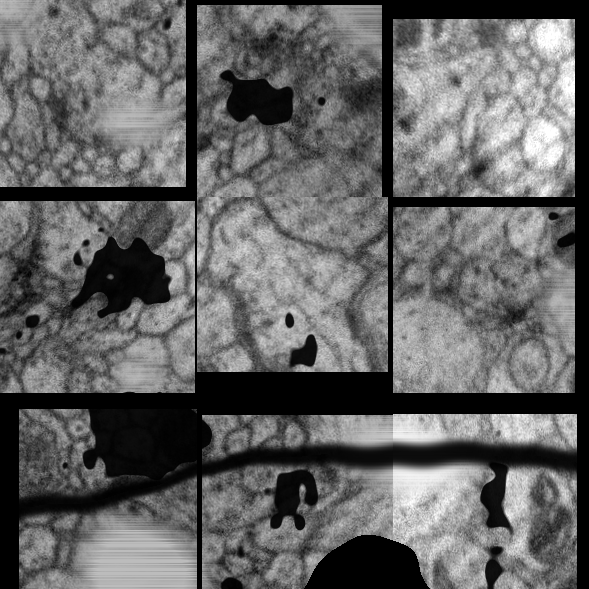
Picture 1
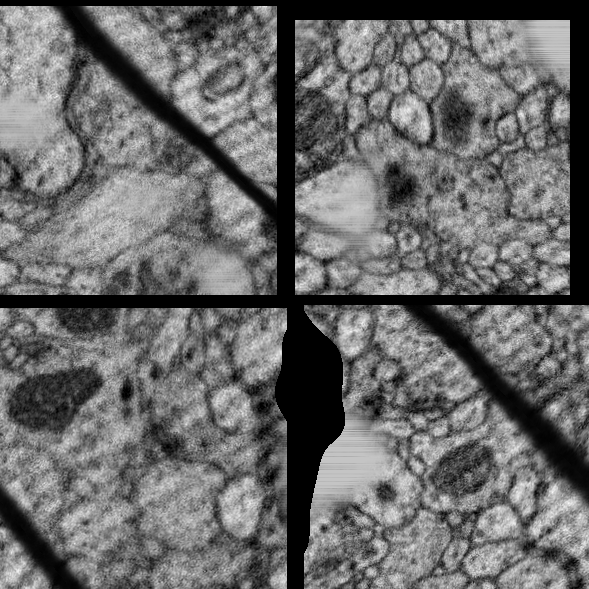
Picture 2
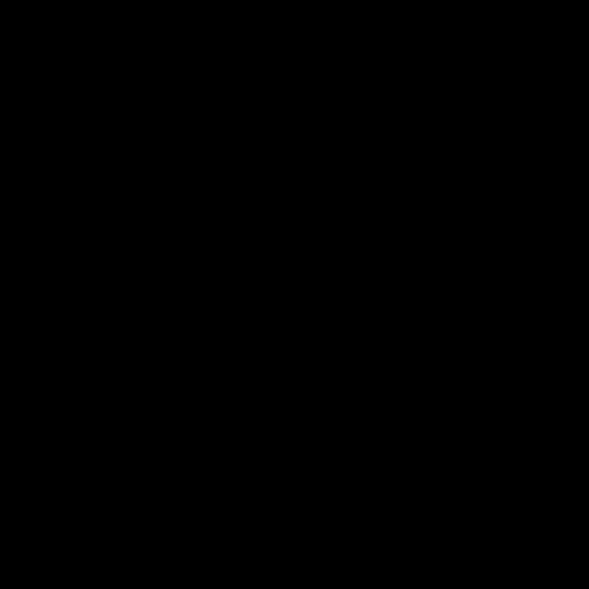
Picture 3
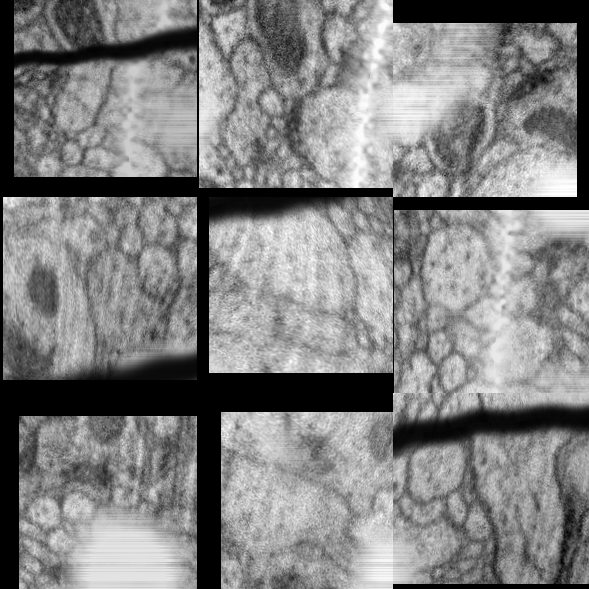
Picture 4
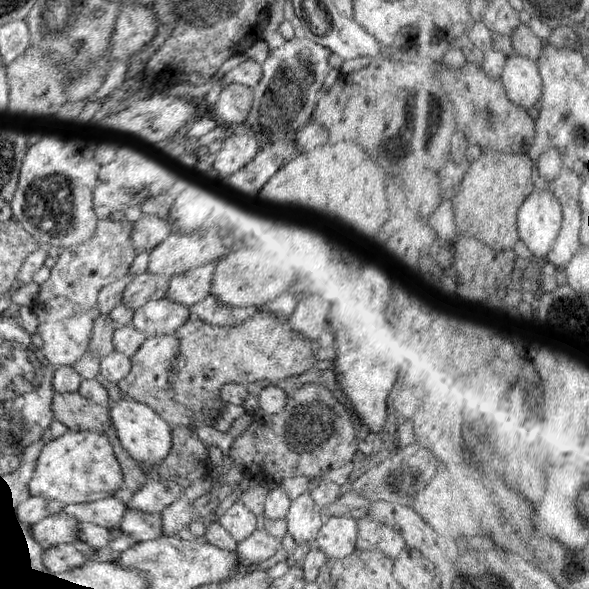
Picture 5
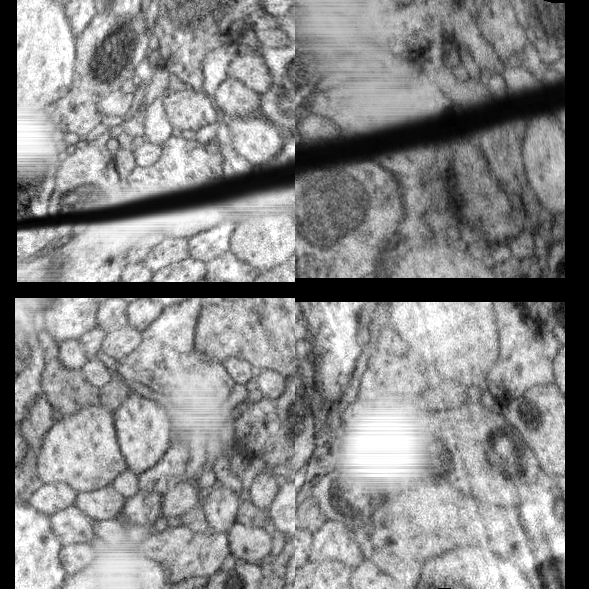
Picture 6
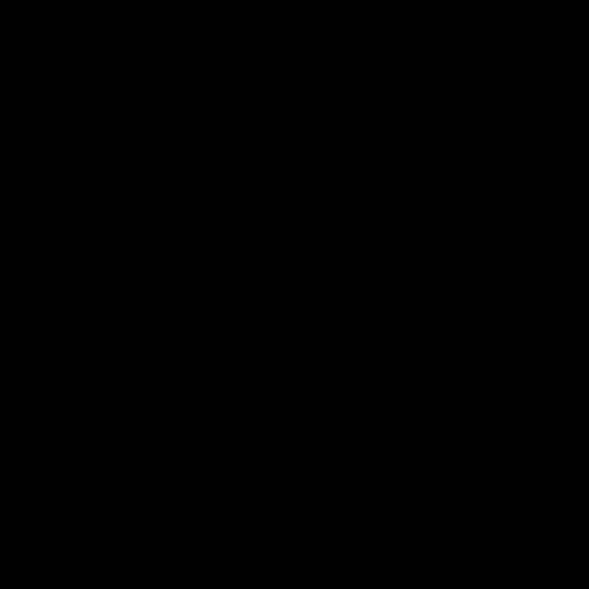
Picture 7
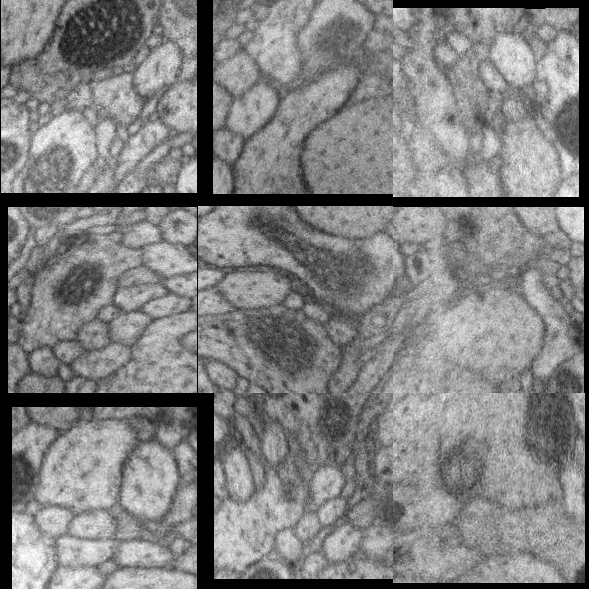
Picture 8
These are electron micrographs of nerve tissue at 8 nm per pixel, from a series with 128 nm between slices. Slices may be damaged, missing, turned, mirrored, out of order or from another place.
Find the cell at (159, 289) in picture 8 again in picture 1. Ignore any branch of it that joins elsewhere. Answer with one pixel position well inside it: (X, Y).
(100, 341)

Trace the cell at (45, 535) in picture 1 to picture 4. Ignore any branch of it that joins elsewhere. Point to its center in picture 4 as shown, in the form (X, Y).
(453, 372)

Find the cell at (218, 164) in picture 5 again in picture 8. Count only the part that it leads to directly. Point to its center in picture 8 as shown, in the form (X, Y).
(257, 107)

